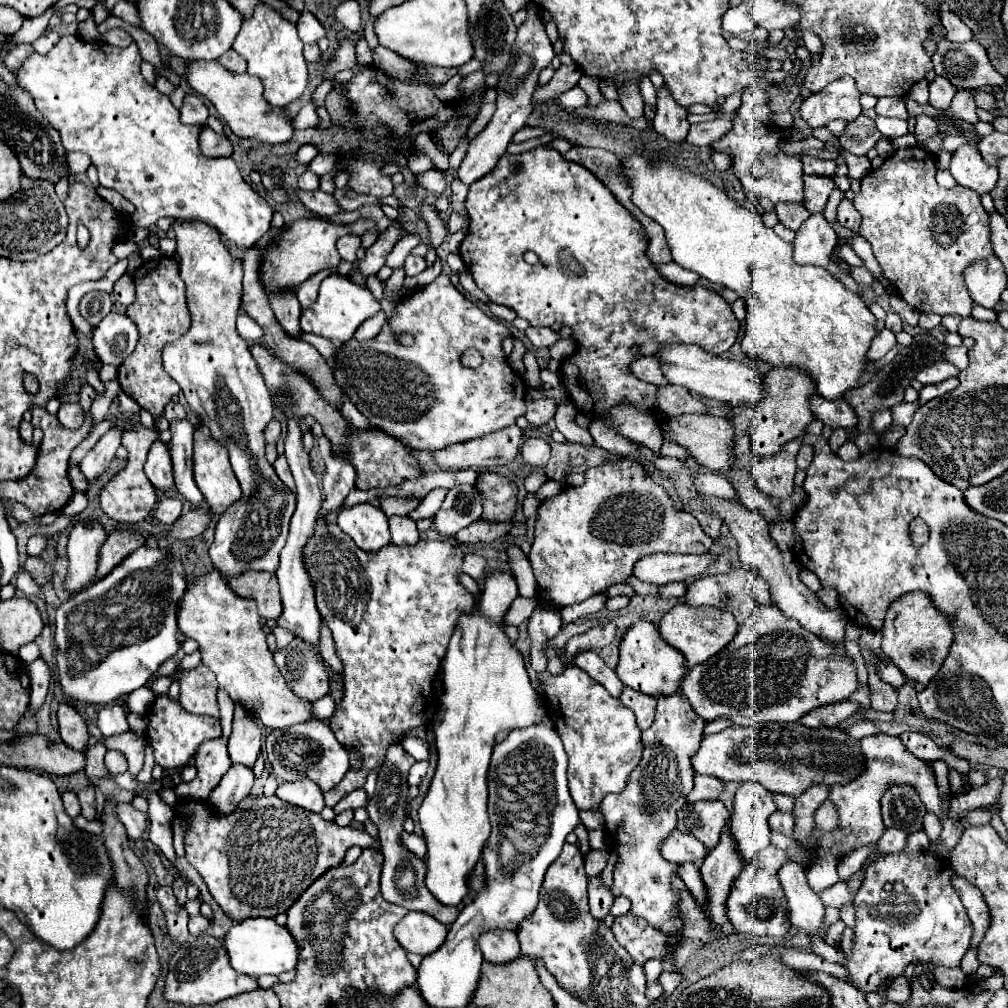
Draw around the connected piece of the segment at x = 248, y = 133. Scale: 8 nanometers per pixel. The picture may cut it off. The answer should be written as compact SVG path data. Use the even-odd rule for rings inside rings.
M188 62L186 76L190 86L214 104L218 116L226 120L236 136L256 138L258 142L266 144L286 144L292 138L292 118L286 114L284 108L274 108L264 100L258 76L236 74L216 62Z

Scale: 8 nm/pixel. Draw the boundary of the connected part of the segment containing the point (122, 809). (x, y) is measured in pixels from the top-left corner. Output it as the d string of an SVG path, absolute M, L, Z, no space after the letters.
M118 804L116 806L120 822L126 826L130 840L140 840L146 834L148 828L148 816L144 812L138 812L132 804Z

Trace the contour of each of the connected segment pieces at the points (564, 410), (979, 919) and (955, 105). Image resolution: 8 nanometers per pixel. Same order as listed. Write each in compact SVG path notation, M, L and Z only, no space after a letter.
M568 400L568 402L562 402L558 406L558 412L554 416L556 420L556 428L570 440L570 442L580 442L584 446L596 446L594 438L590 436L590 432L586 428L580 428L576 422L574 422L574 416L578 414L578 408Z
M954 876L952 878L952 886L956 888L956 892L958 892L968 916L970 916L972 930L974 930L970 946L977 948L978 944L982 942L986 930L990 928L990 922L992 922L990 910L988 910L986 902L984 902L982 892L976 886L972 886L968 880L964 880L960 876Z
M958 90L952 104L950 104L950 110L946 116L941 114L941 117L947 118L960 118L964 122L978 122L978 116L976 116L976 102L970 98L970 94L966 90Z

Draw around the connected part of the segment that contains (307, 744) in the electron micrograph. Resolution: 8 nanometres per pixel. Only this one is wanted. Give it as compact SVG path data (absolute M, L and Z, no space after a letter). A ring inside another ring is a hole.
M316 718L302 724L288 726L286 730L272 730L266 736L264 752L274 776L280 782L292 782L306 776L312 782L316 782L322 792L328 792L332 786L336 786L350 768L348 752L340 748L334 732L328 728L328 722Z

